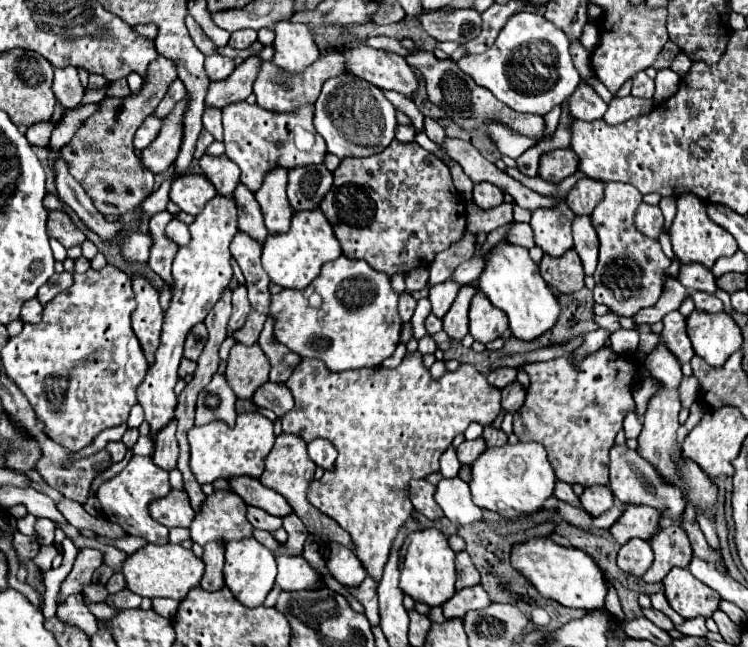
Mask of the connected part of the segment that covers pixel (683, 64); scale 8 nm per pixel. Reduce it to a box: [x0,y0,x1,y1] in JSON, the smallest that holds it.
[671,53,691,75]

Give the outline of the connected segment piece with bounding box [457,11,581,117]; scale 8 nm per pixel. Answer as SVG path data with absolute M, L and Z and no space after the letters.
M533 11L513 15L489 51L481 55L465 55L457 61L457 65L477 85L489 89L513 111L535 113L541 117L547 115L555 105L561 105L581 83L569 55L567 35L543 15Z

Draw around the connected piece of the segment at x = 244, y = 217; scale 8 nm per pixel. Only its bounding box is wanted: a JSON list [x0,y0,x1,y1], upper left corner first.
[233,183,269,245]

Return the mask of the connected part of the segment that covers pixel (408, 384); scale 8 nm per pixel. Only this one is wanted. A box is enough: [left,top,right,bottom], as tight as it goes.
[281,351,501,583]

